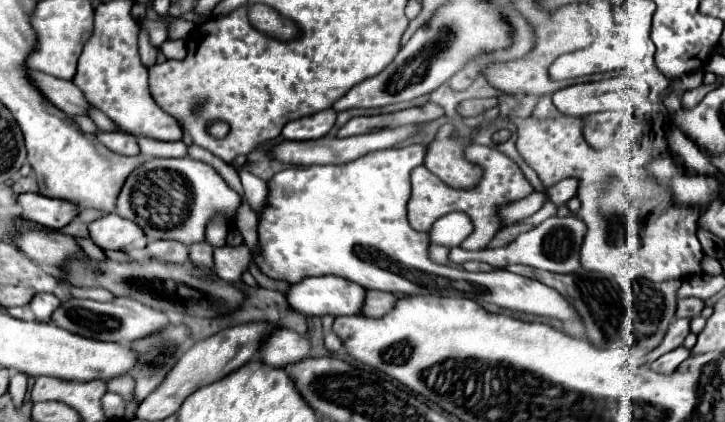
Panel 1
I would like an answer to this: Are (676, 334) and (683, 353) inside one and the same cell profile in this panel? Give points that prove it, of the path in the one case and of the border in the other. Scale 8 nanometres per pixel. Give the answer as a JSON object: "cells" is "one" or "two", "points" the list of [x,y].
{"cells":"two","points":[[649,364],[661,358],[662,354],[667,354],[670,350],[675,350],[678,346],[682,345]]}

